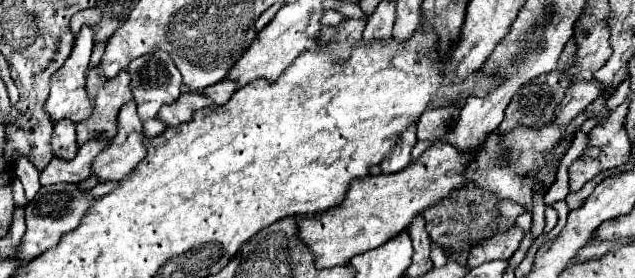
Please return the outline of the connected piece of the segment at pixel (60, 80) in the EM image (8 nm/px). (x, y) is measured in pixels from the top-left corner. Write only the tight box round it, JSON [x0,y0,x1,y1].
[46,25,94,123]

